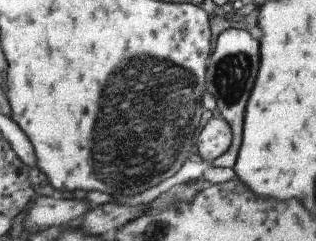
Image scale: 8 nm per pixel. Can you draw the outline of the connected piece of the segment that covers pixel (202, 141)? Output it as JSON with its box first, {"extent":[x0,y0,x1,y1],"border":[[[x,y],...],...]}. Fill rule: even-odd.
{"extent":[196,117,231,160],"border":[[[211,117],[196,138],[196,152],[201,159],[215,160],[231,144],[231,132],[222,118]]]}

